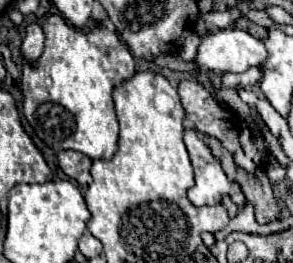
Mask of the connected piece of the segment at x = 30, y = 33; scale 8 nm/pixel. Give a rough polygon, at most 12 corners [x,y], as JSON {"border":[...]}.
{"border":[[32,23],[26,29],[20,55],[36,63],[44,49],[42,27]]}

